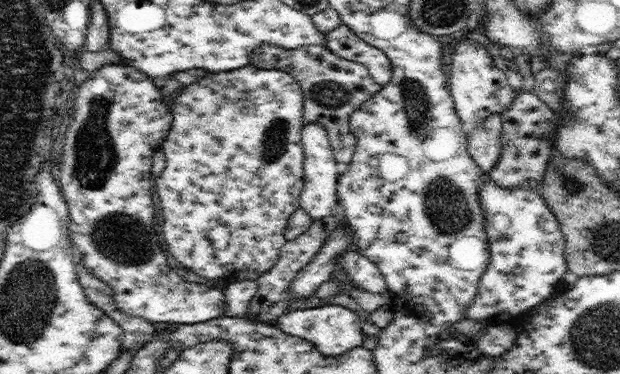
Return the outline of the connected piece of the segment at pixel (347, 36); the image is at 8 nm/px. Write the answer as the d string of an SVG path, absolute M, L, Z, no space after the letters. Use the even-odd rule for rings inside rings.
M344 23L326 34L325 46L338 57L362 63L369 69L369 73L375 81L382 86L392 79L392 63L386 53L382 49L362 41Z

